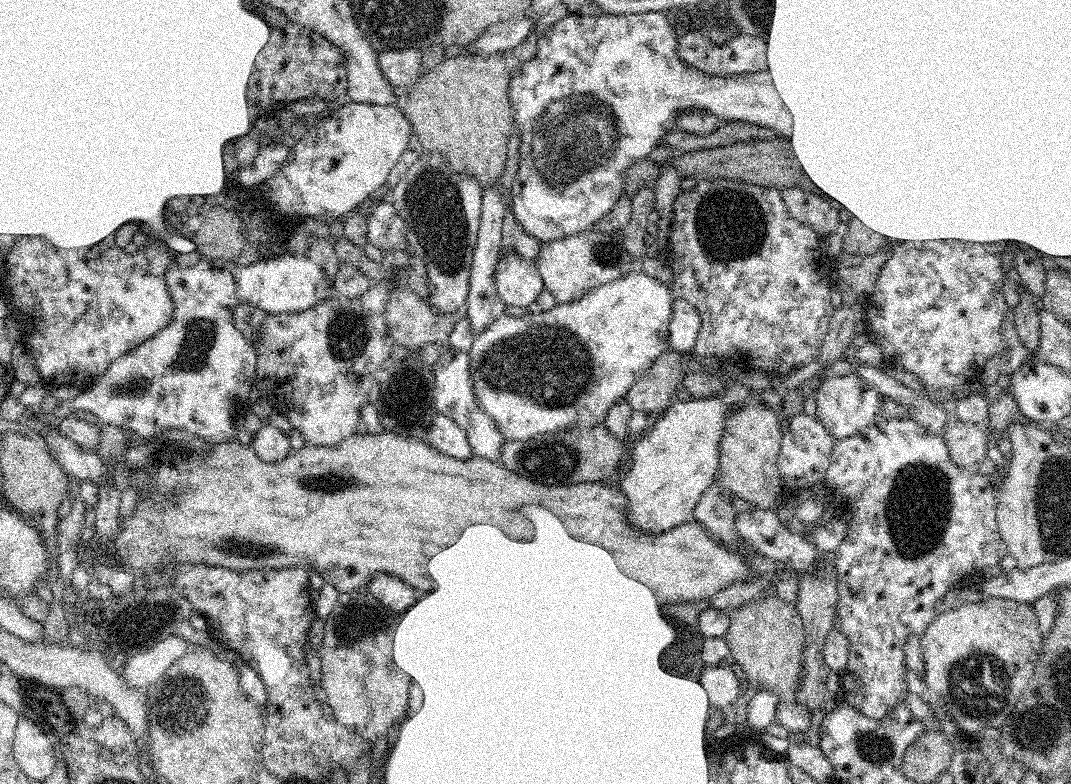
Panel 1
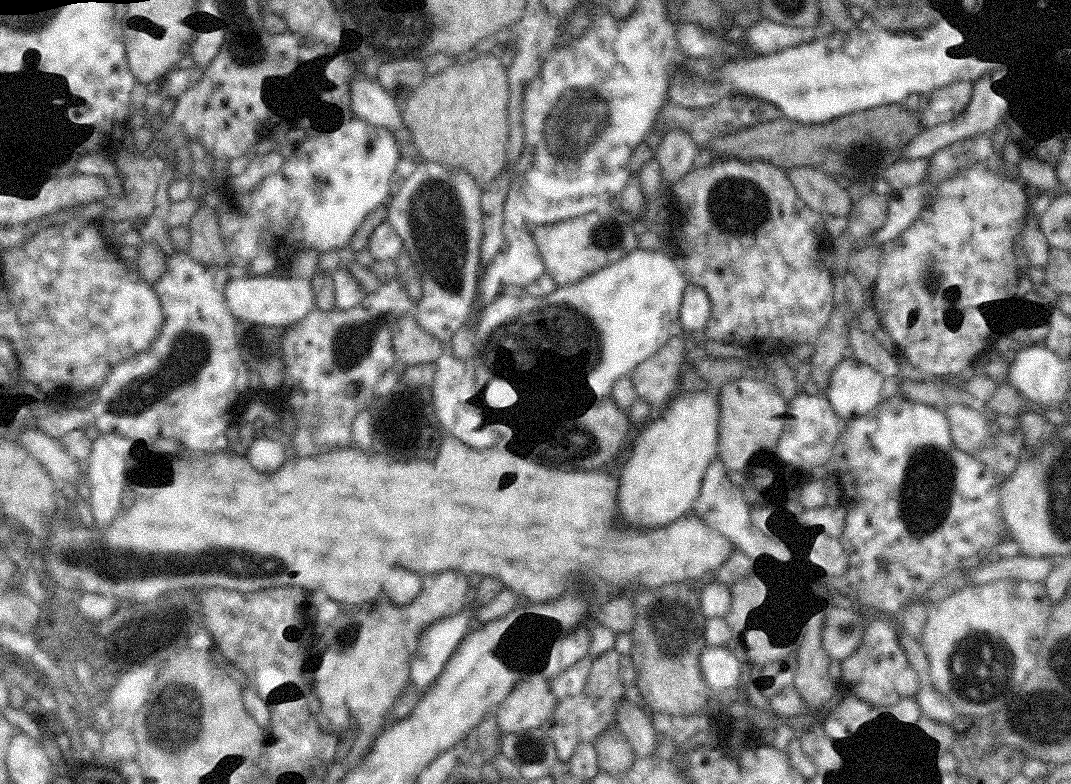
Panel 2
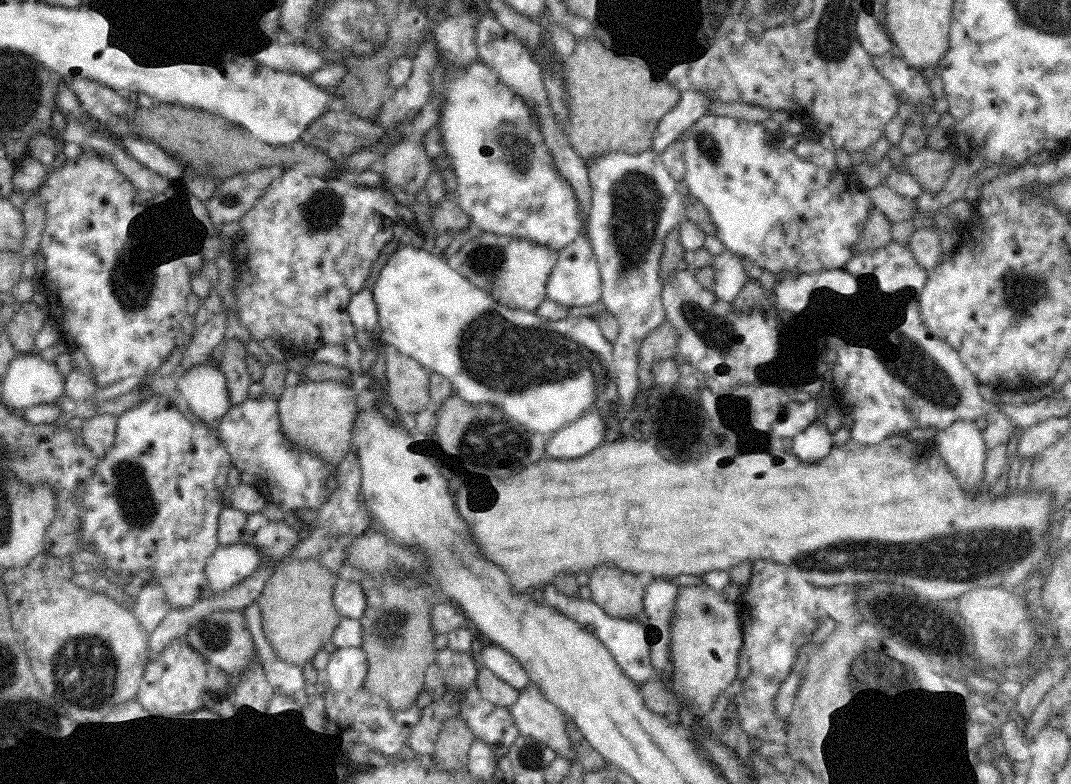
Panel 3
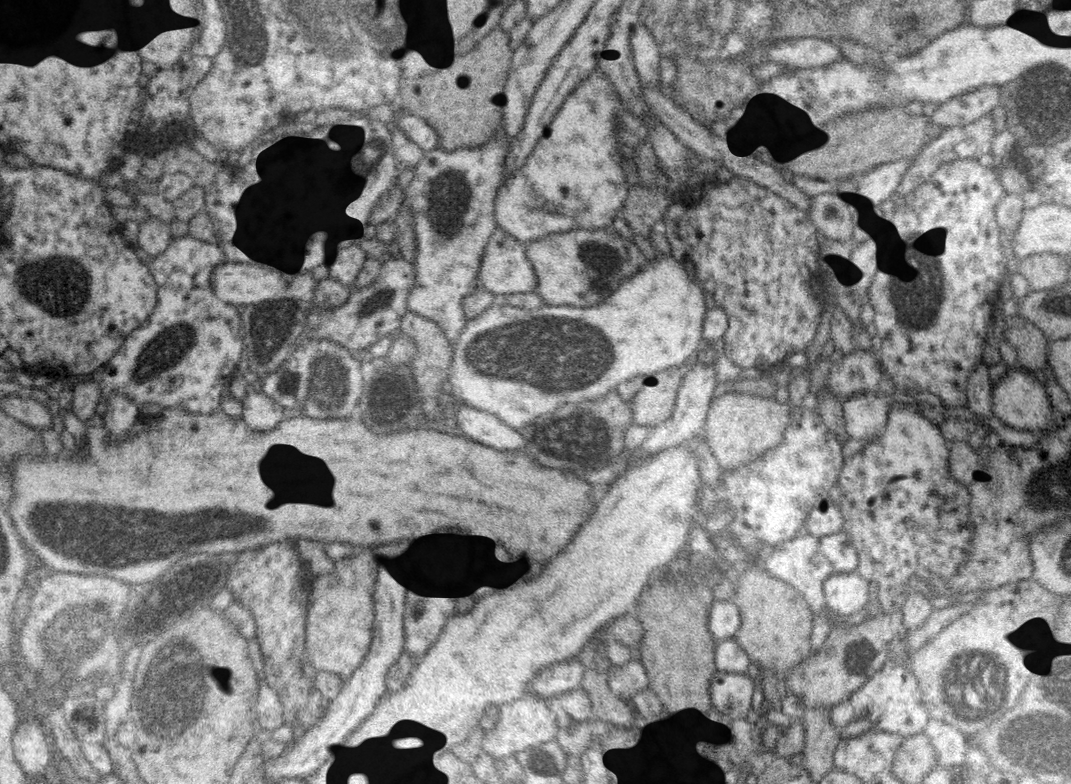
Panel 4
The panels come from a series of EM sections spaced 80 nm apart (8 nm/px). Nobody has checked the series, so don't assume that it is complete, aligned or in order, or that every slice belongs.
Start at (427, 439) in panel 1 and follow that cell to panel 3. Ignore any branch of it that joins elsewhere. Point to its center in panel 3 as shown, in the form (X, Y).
(575, 440)

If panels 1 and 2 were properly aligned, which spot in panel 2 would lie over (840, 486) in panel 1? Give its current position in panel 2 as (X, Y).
(845, 470)

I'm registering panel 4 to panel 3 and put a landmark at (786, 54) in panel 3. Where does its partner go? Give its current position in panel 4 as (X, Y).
(297, 61)

